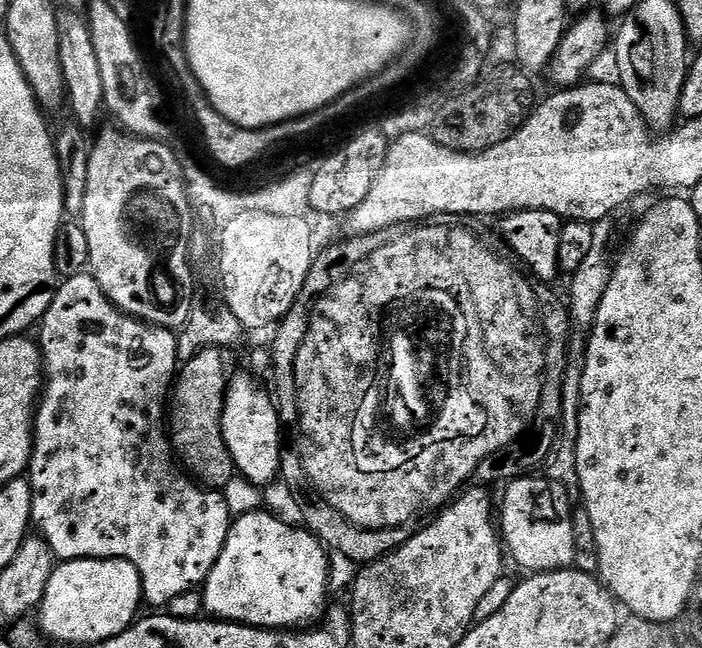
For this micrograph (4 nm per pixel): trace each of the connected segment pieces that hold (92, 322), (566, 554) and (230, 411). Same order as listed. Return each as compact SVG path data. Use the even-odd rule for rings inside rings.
M91 274L67 277L57 287L54 302L50 302L44 319L40 321L38 327L40 330L38 343L47 380L42 389L38 407L34 412L32 460L29 462L27 470L33 496L31 523L40 539L48 543L57 561L129 560L138 570L140 580L144 583L144 600L156 607L153 609L167 609L164 607L171 600L186 595L191 588L199 589L208 579L210 570L214 570L214 566L222 554L230 527L230 515L225 497L219 491L205 490L199 483L193 482L185 475L174 455L170 432L166 427L166 409L169 407L170 393L178 375L178 360L176 364L176 356L178 357L177 333L170 328L158 328L154 324L145 324L142 320L125 316L109 300L102 290L102 286Z
M517 478L503 489L504 505L498 508L498 528L506 552L525 568L525 573L562 572L576 562L573 501L558 482L547 478ZM508 488L508 489L507 489Z
M251 373L232 376L224 395L222 414L223 441L230 450L233 467L256 490L264 490L280 476L282 451L282 413L274 399Z

